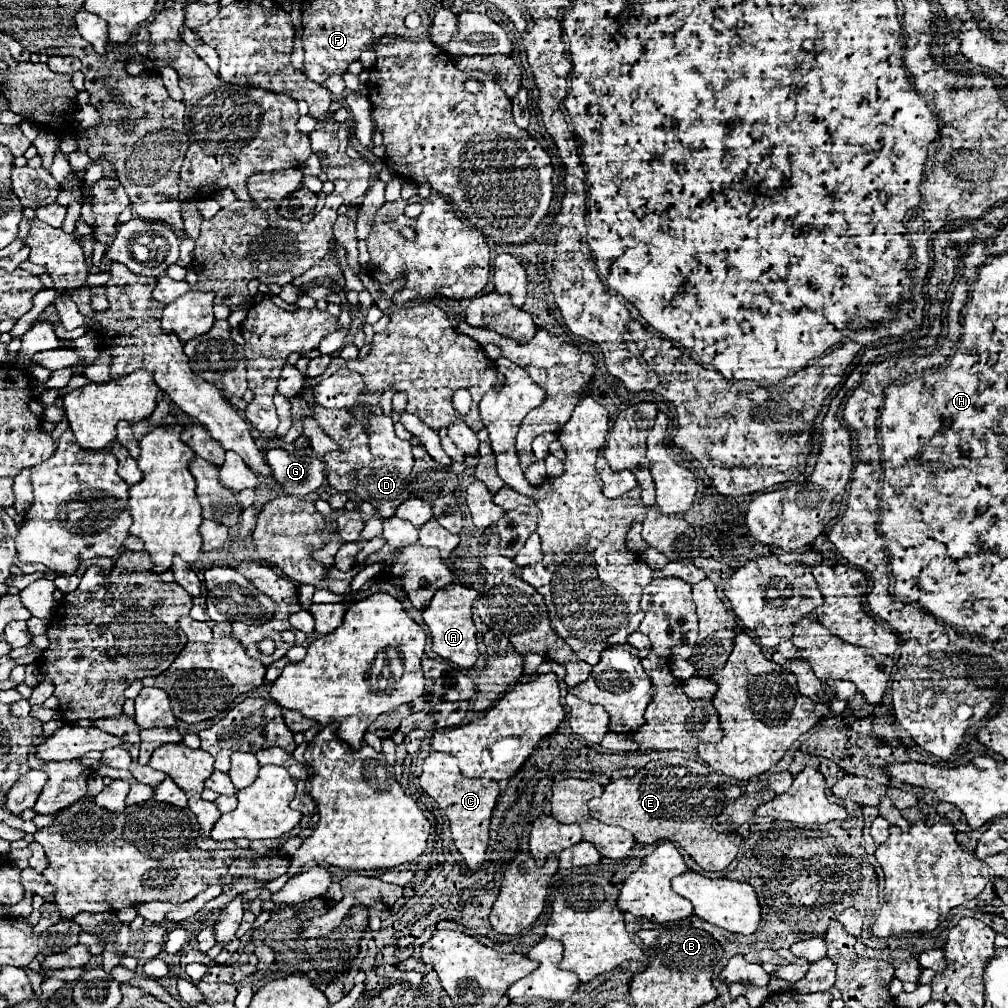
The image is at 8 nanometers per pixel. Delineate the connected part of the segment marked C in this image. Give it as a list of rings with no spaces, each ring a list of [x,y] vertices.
[[[431,752],[423,762],[423,774],[419,778],[421,788],[435,798],[435,802],[445,810],[453,834],[453,842],[463,856],[463,862],[469,870],[477,872],[483,864],[483,856],[489,840],[489,822],[491,812],[495,808],[495,800],[499,796],[499,784],[487,778],[465,778],[459,772],[457,760],[449,754]]]

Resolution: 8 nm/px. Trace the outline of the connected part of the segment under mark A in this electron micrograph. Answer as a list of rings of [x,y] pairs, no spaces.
[[[447,584],[445,588],[439,588],[431,604],[423,610],[423,620],[429,626],[431,640],[433,640],[433,652],[461,668],[471,668],[479,656],[477,642],[475,642],[475,626],[471,620],[471,608],[477,596],[479,592],[469,586]]]

